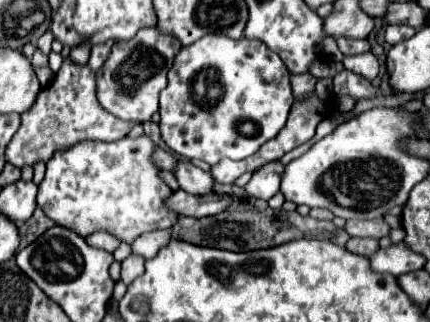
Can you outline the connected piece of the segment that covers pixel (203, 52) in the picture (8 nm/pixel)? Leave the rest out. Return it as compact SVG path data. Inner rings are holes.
M207 34L197 42L183 46L175 56L175 64L169 70L167 88L161 92L161 136L175 154L187 160L199 158L205 160L209 166L221 162L223 158L243 160L255 154L267 140L275 138L285 126L291 104L295 102L289 78L291 74L287 72L281 58L275 52L271 52L263 42L247 38L233 40L229 36ZM247 120L253 122L257 128L253 136L243 136L239 132L239 124Z

